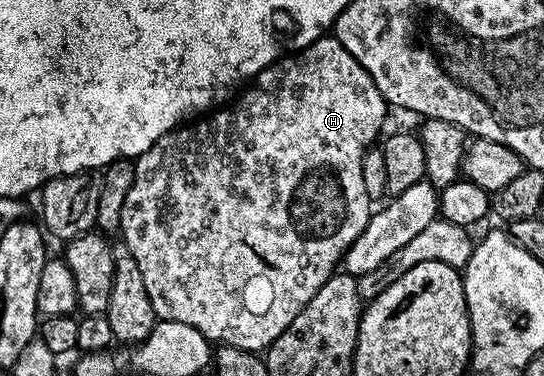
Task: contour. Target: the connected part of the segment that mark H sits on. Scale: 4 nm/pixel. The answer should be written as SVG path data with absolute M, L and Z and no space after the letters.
M333 35L317 37L308 47L275 61L253 78L250 87L231 109L222 107L185 127L171 129L134 161L134 182L132 191L128 191L128 199L124 199L120 237L136 258L148 299L152 299L152 311L158 321L188 323L197 336L199 333L213 343L261 354L286 330L288 323L300 315L312 295L324 287L326 280L339 268L345 253L368 224L372 202L364 191L362 157L379 140L378 132L386 121L388 102L380 95L368 71L356 63L354 56Z

